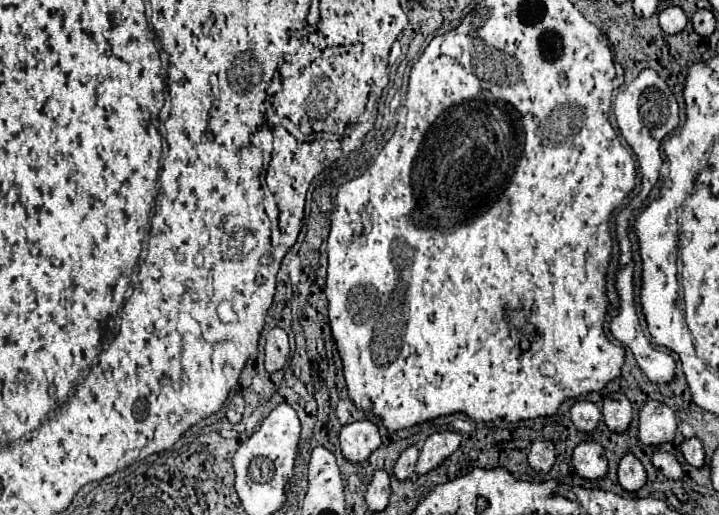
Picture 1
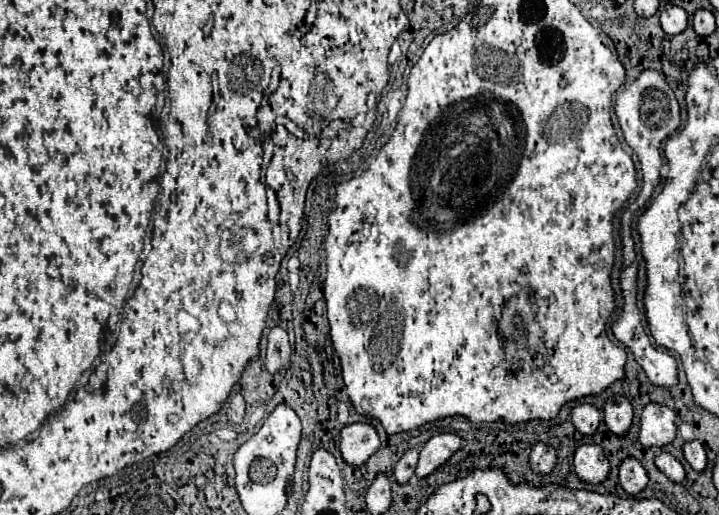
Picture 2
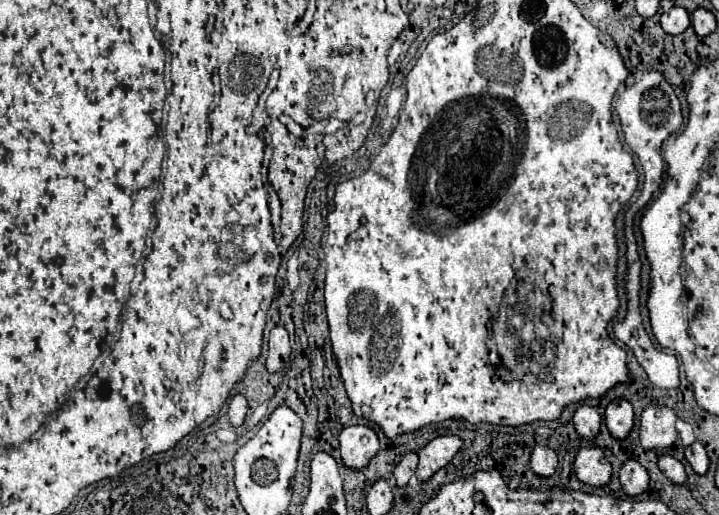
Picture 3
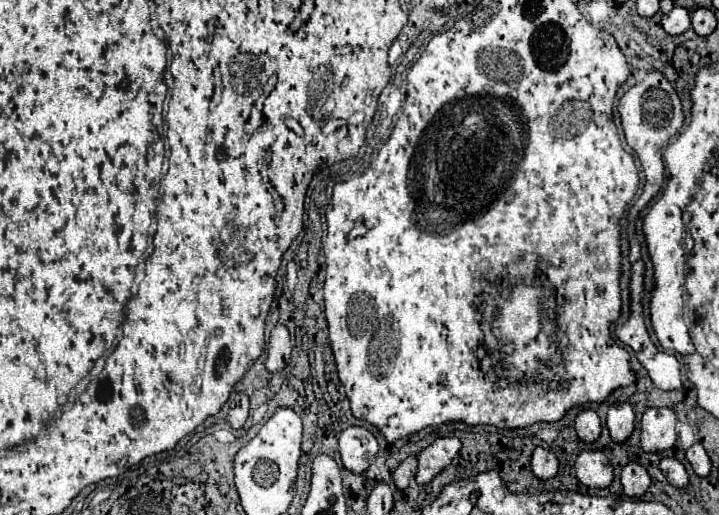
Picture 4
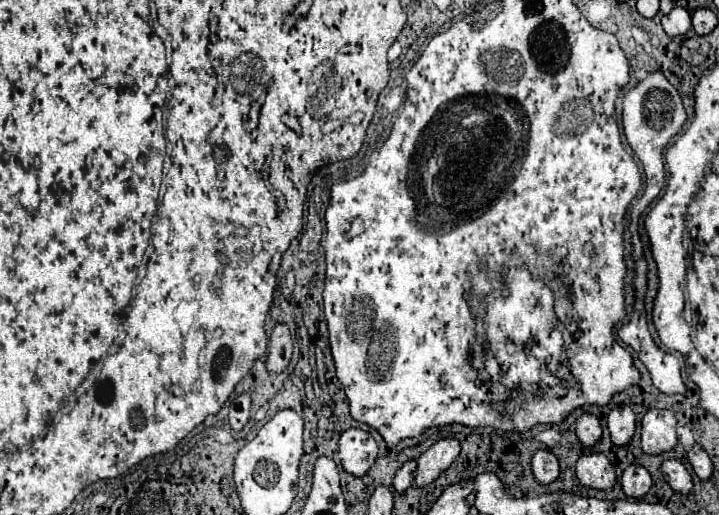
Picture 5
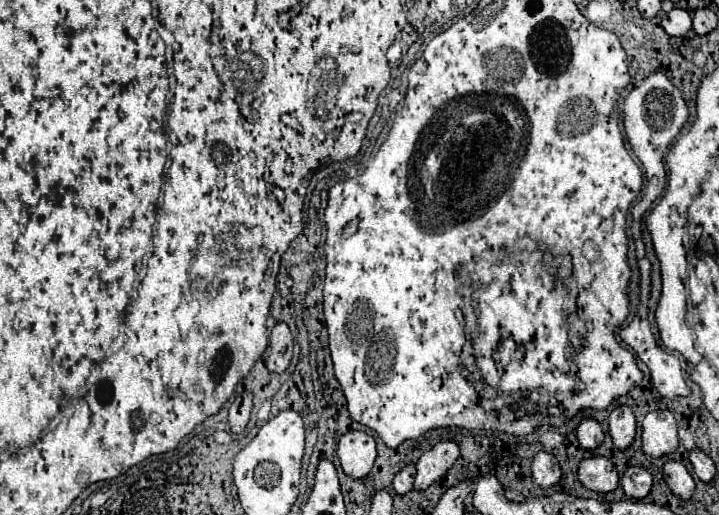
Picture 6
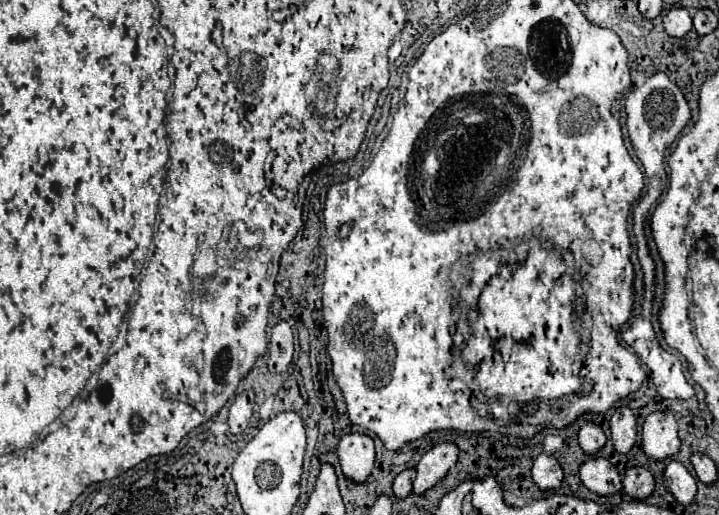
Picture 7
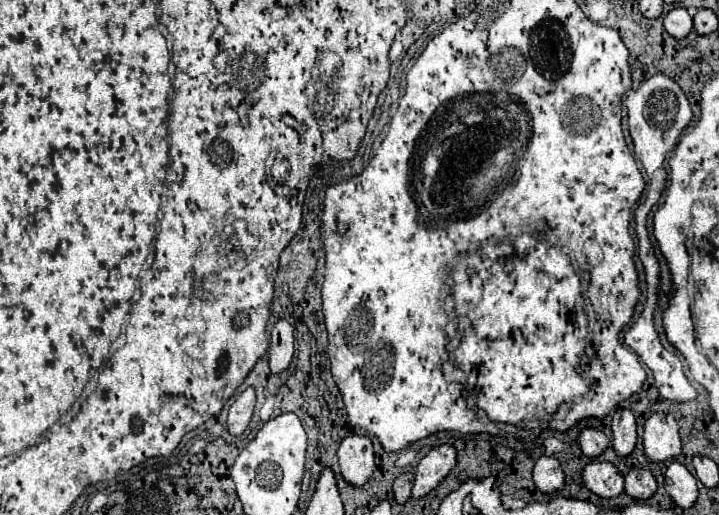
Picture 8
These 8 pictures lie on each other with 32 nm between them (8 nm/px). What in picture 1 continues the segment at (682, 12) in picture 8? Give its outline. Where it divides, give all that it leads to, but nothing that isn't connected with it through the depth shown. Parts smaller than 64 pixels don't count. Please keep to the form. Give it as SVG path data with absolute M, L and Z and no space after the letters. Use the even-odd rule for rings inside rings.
M668 6L660 12L660 26L666 34L678 34L686 28L686 14L680 6Z

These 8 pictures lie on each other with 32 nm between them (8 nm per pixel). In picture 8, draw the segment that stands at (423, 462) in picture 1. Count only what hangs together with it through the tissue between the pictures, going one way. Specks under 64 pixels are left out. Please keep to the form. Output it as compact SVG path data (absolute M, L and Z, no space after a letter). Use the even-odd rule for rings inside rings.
M442 444L432 448L416 466L416 480L412 488L412 496L426 496L432 488L436 488L446 474L456 464L456 448L450 444Z

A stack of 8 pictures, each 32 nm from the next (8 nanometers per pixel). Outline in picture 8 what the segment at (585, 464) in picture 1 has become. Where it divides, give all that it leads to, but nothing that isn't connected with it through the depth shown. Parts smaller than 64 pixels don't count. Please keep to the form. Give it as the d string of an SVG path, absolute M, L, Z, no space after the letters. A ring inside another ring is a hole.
M590 460L582 468L582 480L590 492L602 498L612 498L624 492L624 476L610 462Z

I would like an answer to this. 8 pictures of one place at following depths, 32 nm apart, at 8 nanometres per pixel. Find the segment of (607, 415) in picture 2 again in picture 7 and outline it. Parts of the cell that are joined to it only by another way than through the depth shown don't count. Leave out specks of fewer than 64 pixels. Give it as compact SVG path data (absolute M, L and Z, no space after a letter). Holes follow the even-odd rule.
M620 406L614 410L610 418L610 432L614 448L620 454L626 454L636 442L636 418L628 406Z

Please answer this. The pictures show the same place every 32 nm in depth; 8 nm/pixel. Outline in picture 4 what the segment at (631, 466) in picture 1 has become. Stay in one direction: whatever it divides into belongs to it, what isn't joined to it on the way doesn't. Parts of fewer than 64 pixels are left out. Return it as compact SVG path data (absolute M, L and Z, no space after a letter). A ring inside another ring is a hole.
M628 462L622 468L620 482L622 482L622 488L624 488L626 496L632 496L632 498L634 496L642 496L650 486L650 474L646 472L646 468L642 464Z

